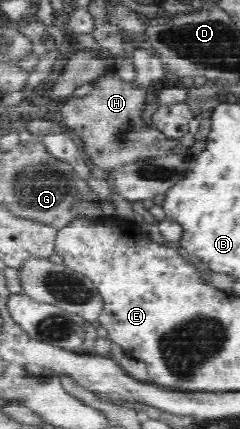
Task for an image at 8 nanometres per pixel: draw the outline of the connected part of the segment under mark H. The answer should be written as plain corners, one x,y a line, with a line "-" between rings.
116,76
98,77
92,83
93,89
82,97
73,97
61,108
66,128
74,131
84,142
91,162
108,171
124,164
134,164
137,160
159,157
181,146
178,140
167,140
151,122
142,119
146,106
146,90
133,83
124,82

